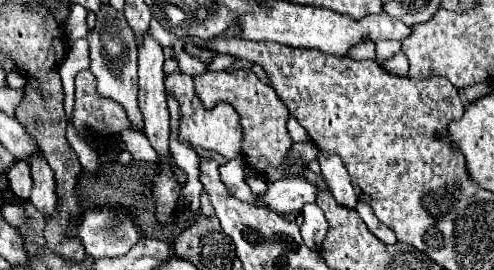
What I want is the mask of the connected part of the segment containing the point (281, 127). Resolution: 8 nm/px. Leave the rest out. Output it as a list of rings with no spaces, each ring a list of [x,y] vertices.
[[[235,70],[235,72],[205,72],[201,76],[195,76],[195,92],[201,98],[201,102],[211,108],[217,102],[231,102],[235,110],[241,116],[241,126],[243,126],[243,158],[253,166],[255,170],[261,170],[269,182],[279,180],[287,174],[301,174],[303,166],[295,166],[291,172],[287,172],[281,164],[293,144],[293,140],[287,134],[287,118],[289,110],[281,102],[281,98],[267,84],[259,82],[259,78],[251,70]]]

